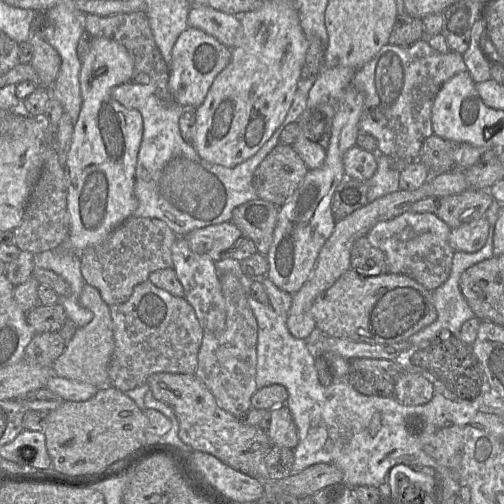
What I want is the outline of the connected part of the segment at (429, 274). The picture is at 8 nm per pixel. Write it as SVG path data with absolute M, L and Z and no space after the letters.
M411 211L378 222L368 233L369 242L386 257L387 271L412 277L429 291L441 286L449 277L455 250L449 244L451 228L435 213Z

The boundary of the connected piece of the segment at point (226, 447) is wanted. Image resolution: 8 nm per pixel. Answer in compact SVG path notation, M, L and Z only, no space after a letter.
M155 373L147 379L153 396L167 404L177 416L179 437L192 451L202 451L213 455L230 467L247 474L261 483L277 481L272 479L266 469L265 457L274 446L267 430L242 423L237 417L222 409L209 389L194 374Z

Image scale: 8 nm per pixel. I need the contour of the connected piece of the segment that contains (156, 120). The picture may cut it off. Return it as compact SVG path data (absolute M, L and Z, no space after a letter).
M151 83L121 84L111 90L111 96L124 107L138 110L143 119L143 136L134 183L138 206L132 216L160 219L178 237L184 237L195 229L229 222L236 207L250 200L259 199L252 184L254 171L279 144L283 129L295 122L307 108L307 97L297 89L286 118L272 137L251 158L233 168L228 168L202 159L192 144L182 138L179 118L183 106L178 102L163 105Z

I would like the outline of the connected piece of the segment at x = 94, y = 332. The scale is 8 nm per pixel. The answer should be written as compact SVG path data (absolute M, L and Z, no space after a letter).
M88 284L84 285L79 299L81 305L93 313L93 319L87 325L77 328L63 353L52 364L53 375L88 383L98 389L111 387L108 365L114 350L114 336L110 307L103 301L99 291Z

